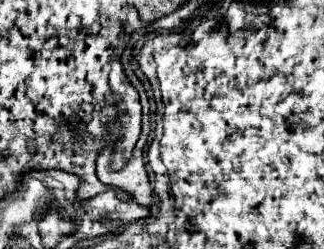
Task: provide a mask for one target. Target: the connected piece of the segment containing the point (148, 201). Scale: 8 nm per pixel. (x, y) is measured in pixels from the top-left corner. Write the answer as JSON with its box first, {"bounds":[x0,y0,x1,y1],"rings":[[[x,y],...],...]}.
{"bounds":[97,133,153,207],"rings":[[[143,133],[143,137],[139,139],[139,147],[133,149],[133,155],[131,155],[127,167],[121,171],[111,171],[111,167],[109,167],[111,145],[105,147],[97,159],[97,173],[105,185],[121,187],[121,189],[129,191],[139,205],[151,207],[153,205],[153,191],[149,187],[147,169],[143,163],[143,147],[141,147],[141,143],[145,143],[145,141],[147,141],[147,133]]]}

